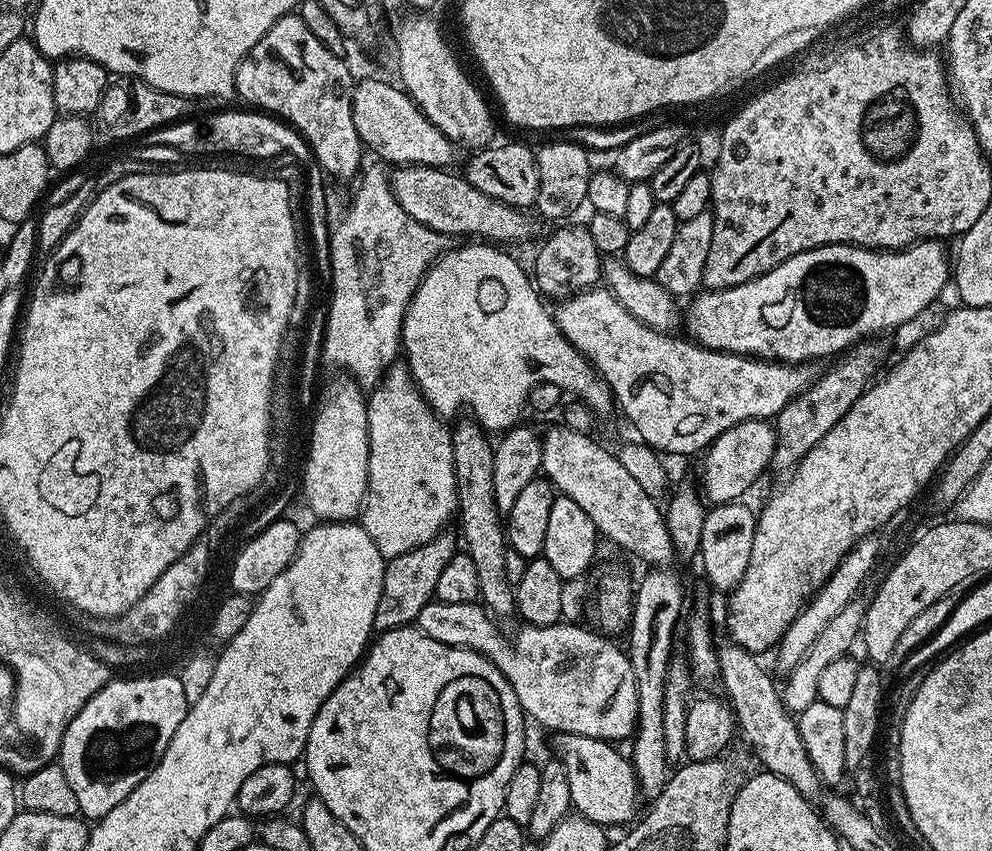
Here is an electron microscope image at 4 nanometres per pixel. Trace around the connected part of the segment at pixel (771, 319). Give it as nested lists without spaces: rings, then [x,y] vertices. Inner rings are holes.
[[[919,240],[908,248],[877,250],[854,244],[823,244],[821,248],[794,254],[794,258],[750,282],[693,295],[682,324],[685,329],[688,327],[687,335],[695,343],[719,352],[754,356],[777,364],[803,364],[817,362],[823,356],[835,357],[865,338],[875,337],[875,332],[910,323],[939,298],[940,291],[950,284],[950,252],[942,245],[940,240]]]

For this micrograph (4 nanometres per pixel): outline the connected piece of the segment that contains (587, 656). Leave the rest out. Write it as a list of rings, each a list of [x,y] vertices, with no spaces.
[[[435,598],[422,606],[422,614],[418,614],[415,623],[415,627],[434,638],[434,642],[481,652],[508,679],[525,717],[529,721],[537,720],[542,727],[549,728],[549,733],[569,732],[609,742],[621,742],[624,739],[627,741],[635,733],[638,718],[638,690],[634,682],[634,666],[630,666],[627,651],[621,645],[619,648],[615,639],[591,627],[579,628],[580,626],[576,622],[561,622],[550,626],[524,624],[513,634],[511,640],[500,629],[503,627],[479,603],[442,602]]]

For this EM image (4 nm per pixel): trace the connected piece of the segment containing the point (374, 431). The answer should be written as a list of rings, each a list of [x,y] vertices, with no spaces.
[[[397,362],[385,372],[384,377],[380,379],[380,383],[367,393],[368,401],[368,445],[370,446],[370,454],[368,455],[368,494],[362,509],[362,523],[366,534],[370,534],[370,538],[374,538],[374,546],[378,546],[378,550],[386,558],[397,556],[398,554],[406,554],[406,550],[414,550],[423,544],[429,544],[439,532],[445,531],[449,527],[448,519],[453,519],[456,512],[456,483],[454,482],[454,450],[452,449],[452,433],[446,427],[445,421],[436,415],[436,411],[428,405],[424,400],[424,395],[416,389],[416,384],[412,381],[407,367],[403,363]]]

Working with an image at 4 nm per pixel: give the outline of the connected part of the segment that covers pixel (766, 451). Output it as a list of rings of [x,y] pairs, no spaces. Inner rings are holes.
[[[747,420],[741,424],[730,426],[730,430],[726,430],[717,440],[712,441],[703,453],[704,459],[704,488],[702,484],[702,492],[706,497],[709,505],[731,504],[739,501],[743,492],[748,492],[752,488],[752,483],[763,474],[769,471],[772,455],[774,454],[774,446],[776,445],[776,429],[769,421],[766,420]]]

